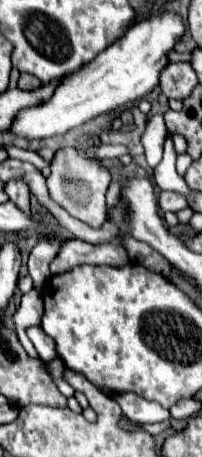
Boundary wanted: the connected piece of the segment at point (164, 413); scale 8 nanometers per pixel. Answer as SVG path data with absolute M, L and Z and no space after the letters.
M118 393L114 395L116 403L122 407L122 413L136 423L160 423L170 419L170 411L156 401L148 401L136 393Z

